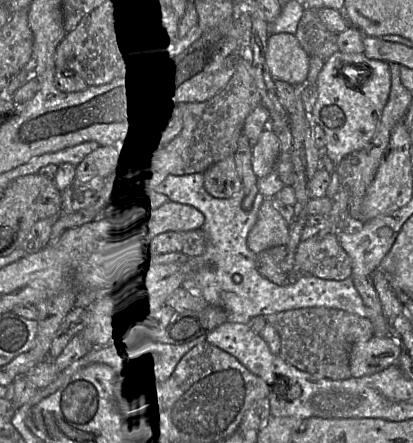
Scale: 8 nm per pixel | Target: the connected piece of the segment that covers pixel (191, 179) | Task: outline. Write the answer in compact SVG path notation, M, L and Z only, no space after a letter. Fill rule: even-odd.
M203 173L166 175L154 183L149 191L160 194L163 199L193 206L203 214L202 229L207 236L207 247L202 255L189 257L189 262L194 262L194 271L184 280L182 288L192 295L200 295L210 305L222 307L227 313L228 322L247 324L256 316L265 317L286 310L312 307L339 309L368 317L367 307L351 277L337 281L298 274L293 283L280 286L258 272L257 254L249 249L247 237L258 218L259 193L251 210L246 211L242 208L242 184L230 198L215 198L204 189Z

